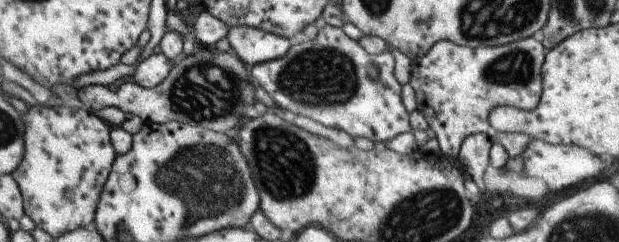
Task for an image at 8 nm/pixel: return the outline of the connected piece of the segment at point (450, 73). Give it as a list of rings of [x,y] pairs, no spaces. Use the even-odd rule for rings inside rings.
[[[538,37],[522,39],[518,43],[503,46],[462,47],[452,41],[444,40],[437,43],[423,58],[419,58],[412,66],[409,83],[415,91],[416,102],[420,105],[420,112],[427,120],[429,127],[435,132],[441,151],[458,160],[465,145],[466,138],[480,132],[491,134],[488,115],[494,107],[516,107],[530,111],[538,105],[542,89],[540,69],[545,56],[544,45]]]

